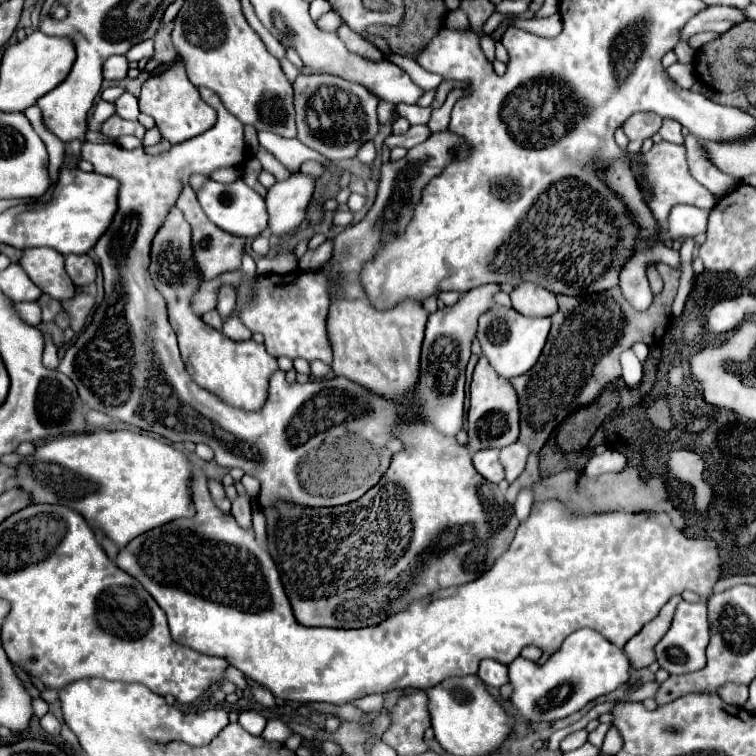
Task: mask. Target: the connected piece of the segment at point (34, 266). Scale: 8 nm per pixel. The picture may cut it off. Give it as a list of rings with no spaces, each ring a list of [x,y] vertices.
[[[50,247],[24,249],[24,255],[18,263],[42,293],[48,293],[60,301],[74,295],[74,283],[64,271],[64,255],[58,251]]]

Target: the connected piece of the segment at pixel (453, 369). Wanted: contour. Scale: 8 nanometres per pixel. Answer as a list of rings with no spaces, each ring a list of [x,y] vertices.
[[[482,285],[460,295],[452,307],[438,309],[428,317],[426,337],[422,345],[420,361],[420,411],[436,429],[444,435],[456,435],[464,421],[464,371],[470,359],[470,345],[478,327],[478,317],[494,305],[494,295],[500,291],[498,285]]]

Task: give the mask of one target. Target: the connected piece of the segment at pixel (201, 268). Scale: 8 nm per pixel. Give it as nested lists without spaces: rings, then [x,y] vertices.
[[[184,187],[182,195],[176,201],[176,207],[184,213],[186,221],[192,225],[192,251],[194,251],[194,263],[196,269],[200,273],[202,281],[210,281],[226,271],[236,271],[240,269],[240,257],[242,257],[242,249],[244,249],[244,239],[236,237],[236,235],[226,235],[226,231],[220,231],[202,211],[196,193],[192,191],[192,187]]]

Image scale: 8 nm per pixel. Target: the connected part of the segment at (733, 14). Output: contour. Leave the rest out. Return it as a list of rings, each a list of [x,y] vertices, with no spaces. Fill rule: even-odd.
[[[706,7],[704,11],[696,13],[684,27],[682,27],[682,41],[688,41],[692,35],[696,33],[704,33],[704,31],[716,31],[716,33],[724,33],[730,27],[738,25],[744,21],[744,15],[740,13],[740,9],[734,7]]]

